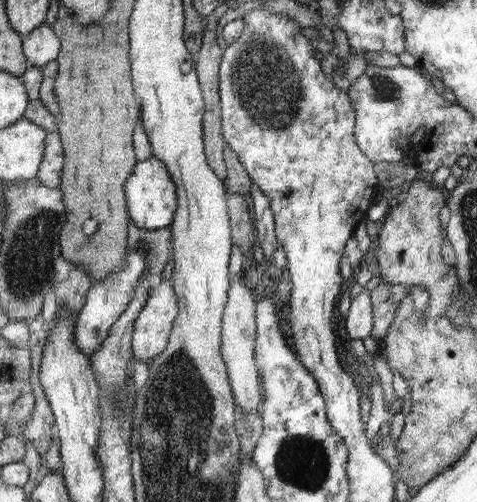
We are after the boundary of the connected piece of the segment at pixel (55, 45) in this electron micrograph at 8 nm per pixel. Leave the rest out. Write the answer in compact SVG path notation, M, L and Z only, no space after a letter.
M43 24L31 34L23 36L23 48L29 65L40 67L60 56L61 43L53 30Z

